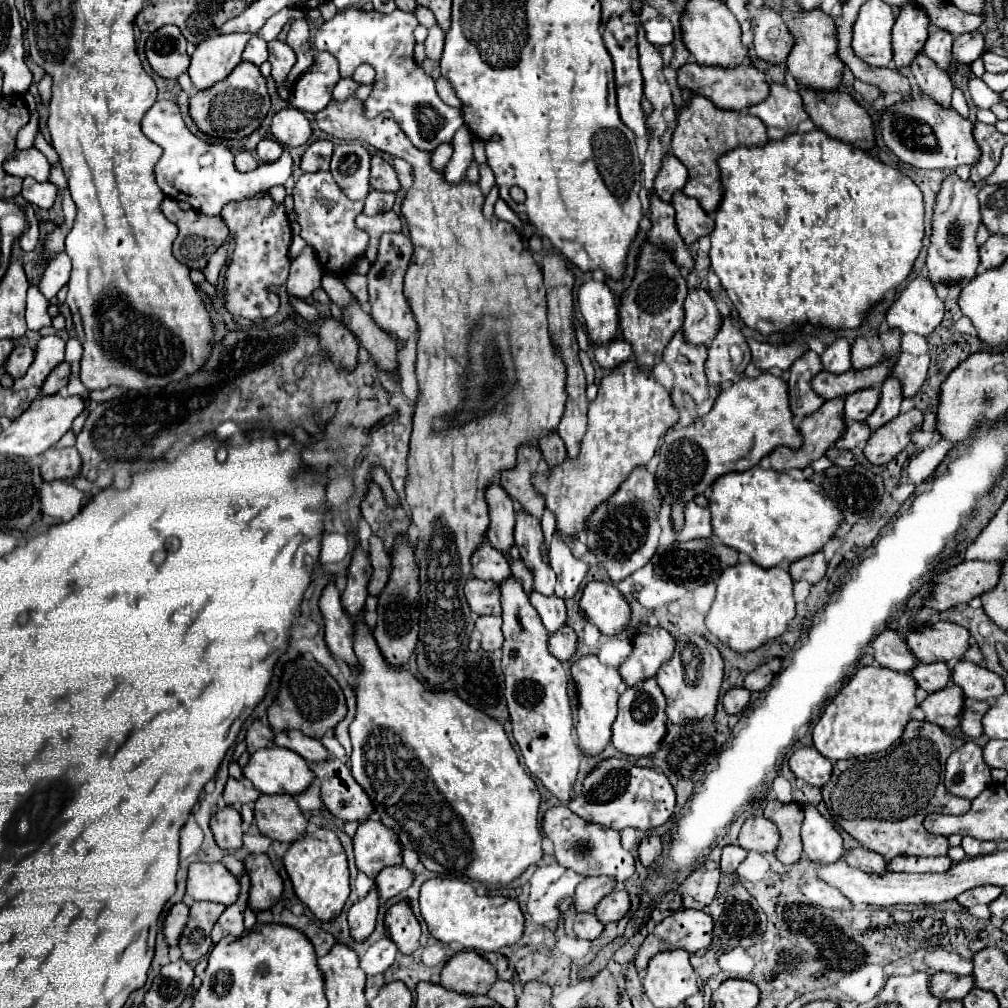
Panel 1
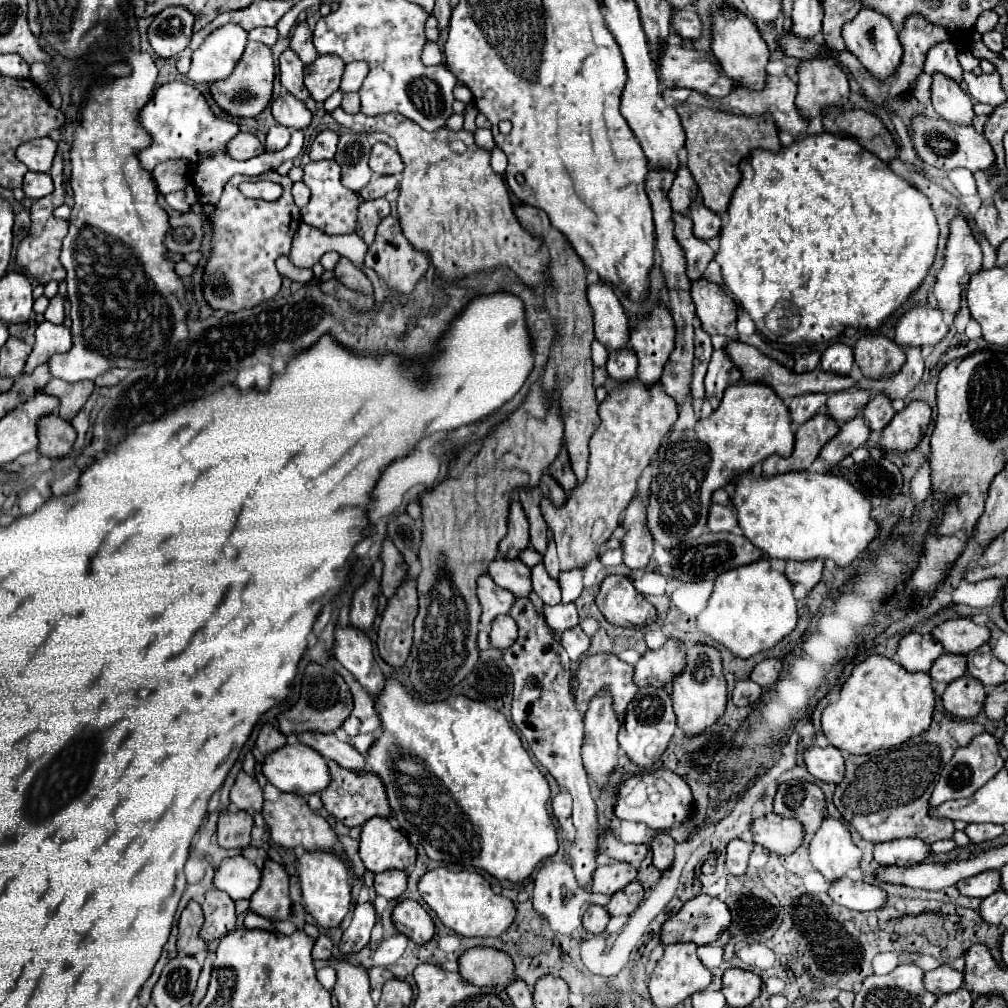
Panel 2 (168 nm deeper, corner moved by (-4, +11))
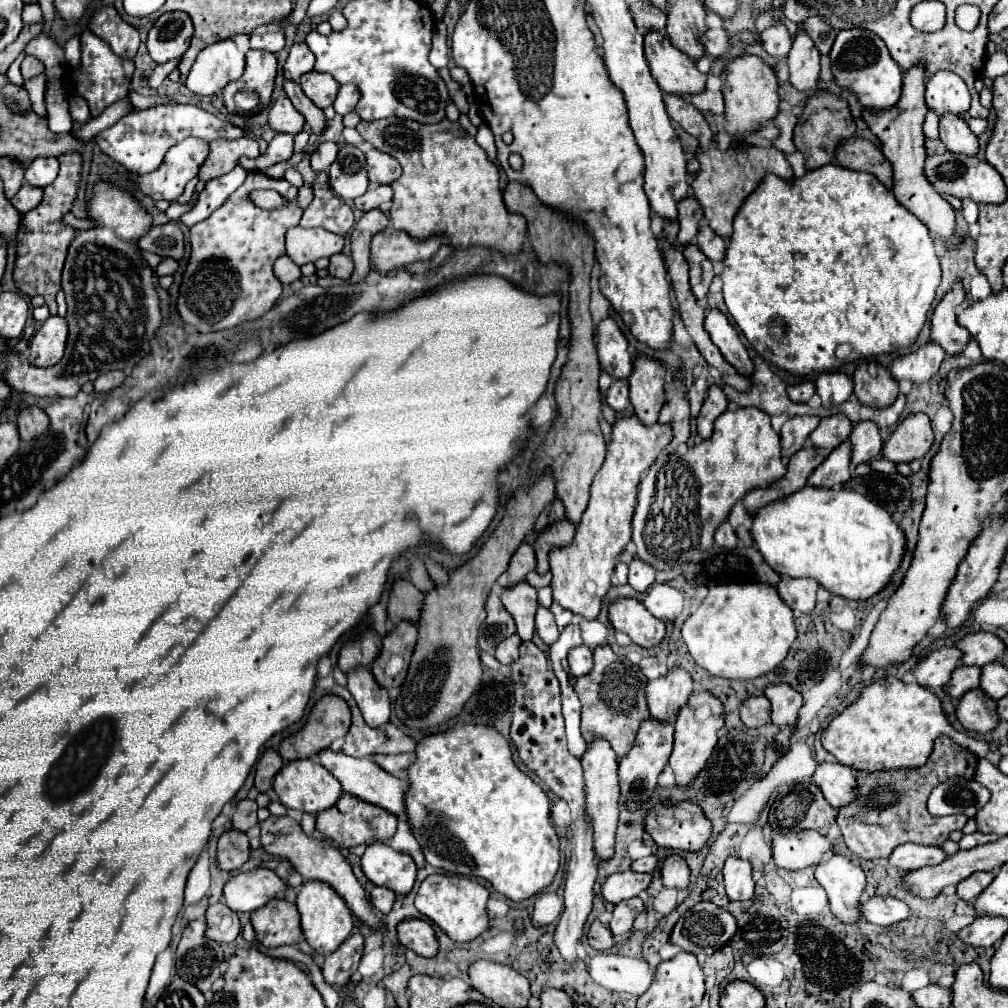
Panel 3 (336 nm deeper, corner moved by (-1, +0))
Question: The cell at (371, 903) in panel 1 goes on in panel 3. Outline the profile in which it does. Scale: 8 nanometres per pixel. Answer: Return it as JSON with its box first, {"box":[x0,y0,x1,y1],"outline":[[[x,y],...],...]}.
{"box":[321,934,363,986],"outline":[[[359,934],[349,936],[337,952],[325,956],[321,968],[325,982],[331,986],[347,986],[359,966],[361,954],[363,954],[363,936]]]}

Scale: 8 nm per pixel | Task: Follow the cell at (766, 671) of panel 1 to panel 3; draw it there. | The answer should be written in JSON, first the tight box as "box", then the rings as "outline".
{"box":[765,684,803,728],"outline":[[[775,684],[765,690],[765,696],[771,700],[771,720],[777,728],[791,726],[797,722],[797,712],[803,706],[803,698],[797,690],[787,684]]]}

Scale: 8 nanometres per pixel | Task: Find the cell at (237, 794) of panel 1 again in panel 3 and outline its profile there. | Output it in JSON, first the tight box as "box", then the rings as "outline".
{"box":[233,800,257,832],"outline":[[[241,800],[233,814],[233,828],[239,832],[247,832],[257,824],[257,804],[255,800]]]}

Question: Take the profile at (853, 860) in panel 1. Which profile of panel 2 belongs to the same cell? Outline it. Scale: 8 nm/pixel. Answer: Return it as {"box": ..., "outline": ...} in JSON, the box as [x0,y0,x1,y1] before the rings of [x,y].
{"box":[874,839,930,865],"outline":[[[894,839],[874,845],[874,859],[880,865],[918,865],[930,855],[930,845],[920,839]]]}

